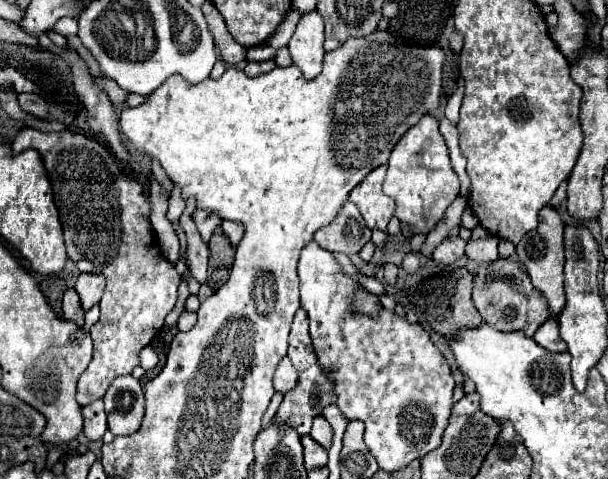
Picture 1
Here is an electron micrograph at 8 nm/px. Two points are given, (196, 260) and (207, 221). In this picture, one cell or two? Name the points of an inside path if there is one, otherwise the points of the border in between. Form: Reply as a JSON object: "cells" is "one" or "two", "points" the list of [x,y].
{"cells":"two","points":[[196,209],[193,212],[192,221],[195,223],[196,229],[199,231],[200,237],[203,239],[203,242],[208,243]]}

